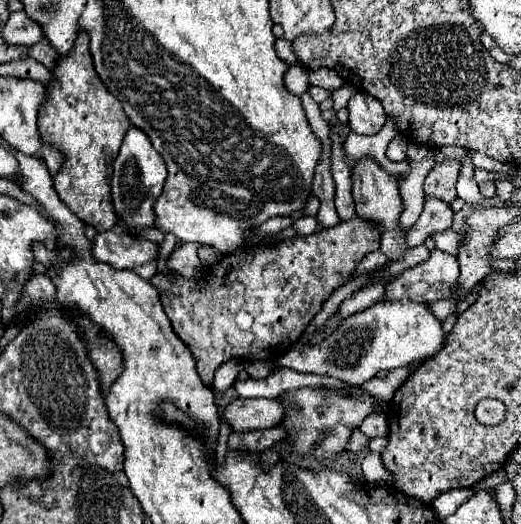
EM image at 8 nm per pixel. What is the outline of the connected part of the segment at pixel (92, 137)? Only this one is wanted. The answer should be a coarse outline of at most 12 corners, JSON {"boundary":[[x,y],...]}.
{"boundary":[[89,35],[59,55],[39,137],[53,187],[87,225],[117,223],[111,163],[131,127]]}

